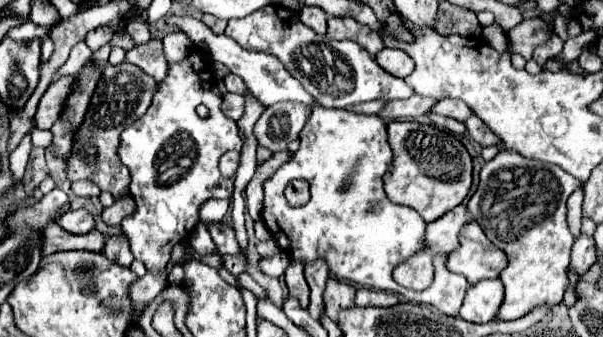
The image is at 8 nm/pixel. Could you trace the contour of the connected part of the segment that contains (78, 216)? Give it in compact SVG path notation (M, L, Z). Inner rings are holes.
M75 210L75 212L67 212L63 216L59 216L57 224L71 234L85 234L89 230L93 230L93 216L87 210Z

